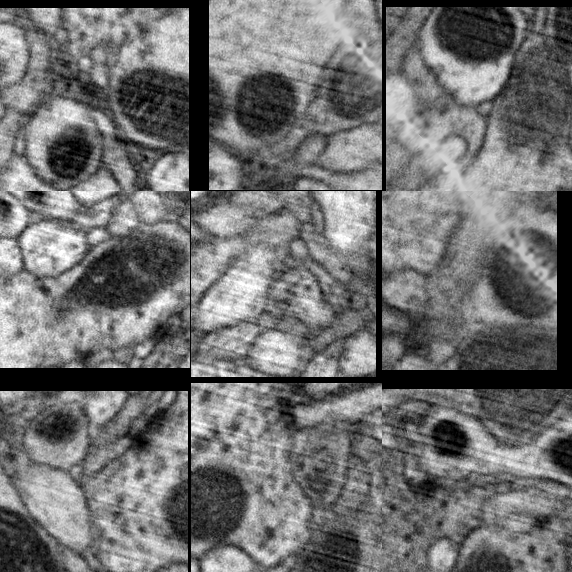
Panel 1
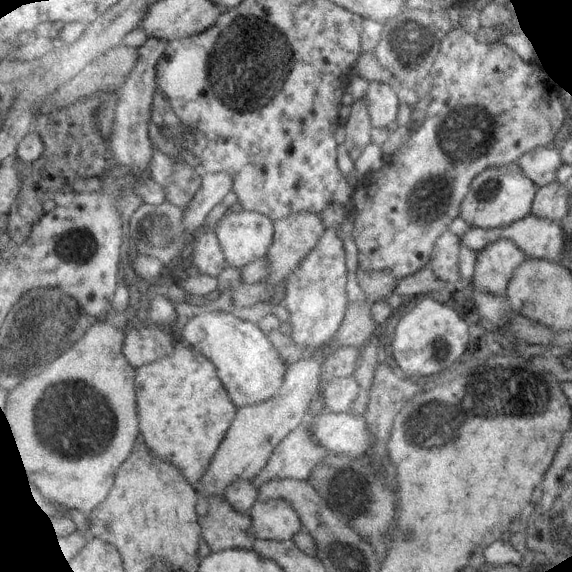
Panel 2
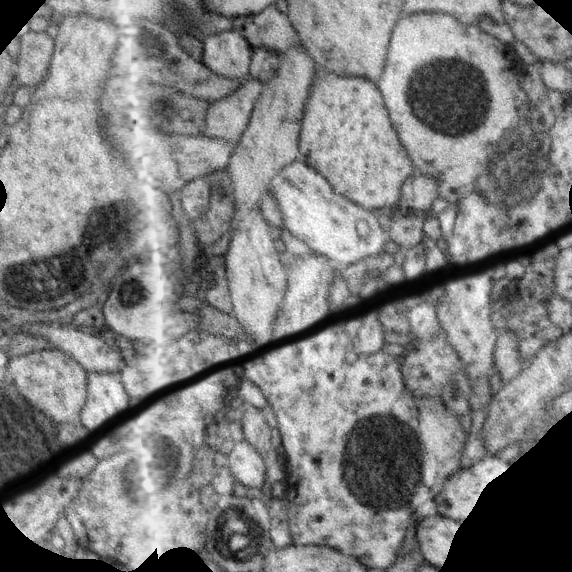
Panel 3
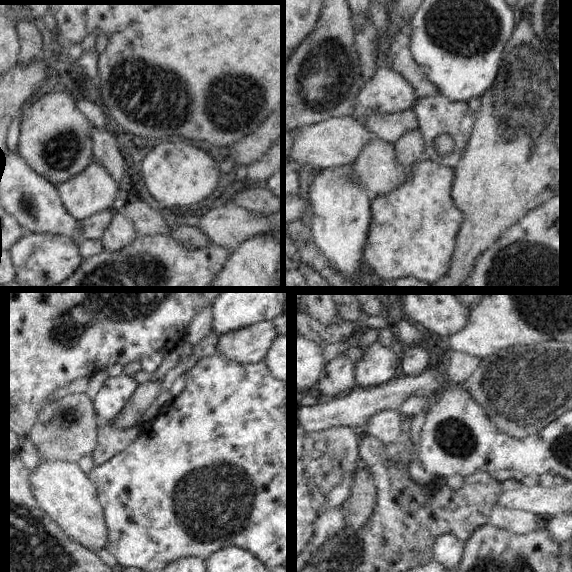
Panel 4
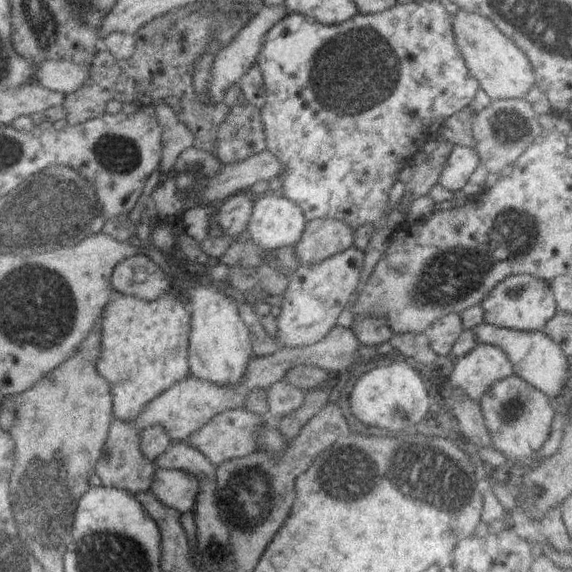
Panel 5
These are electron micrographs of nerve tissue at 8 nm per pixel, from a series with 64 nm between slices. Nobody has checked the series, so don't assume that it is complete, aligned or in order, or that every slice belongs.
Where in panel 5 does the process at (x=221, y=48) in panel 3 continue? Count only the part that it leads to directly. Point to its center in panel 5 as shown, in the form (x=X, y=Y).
(x=176, y=488)

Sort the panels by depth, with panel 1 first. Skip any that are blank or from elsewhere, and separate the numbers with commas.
1, 4, 5, 2, 3

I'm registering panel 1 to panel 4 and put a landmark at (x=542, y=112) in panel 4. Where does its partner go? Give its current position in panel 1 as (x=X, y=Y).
(x=556, y=114)

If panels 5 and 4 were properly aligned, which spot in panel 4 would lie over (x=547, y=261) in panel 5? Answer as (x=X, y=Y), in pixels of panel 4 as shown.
(x=33, y=300)

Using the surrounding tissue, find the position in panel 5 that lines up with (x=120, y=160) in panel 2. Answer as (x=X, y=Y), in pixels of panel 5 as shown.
(x=196, y=99)

